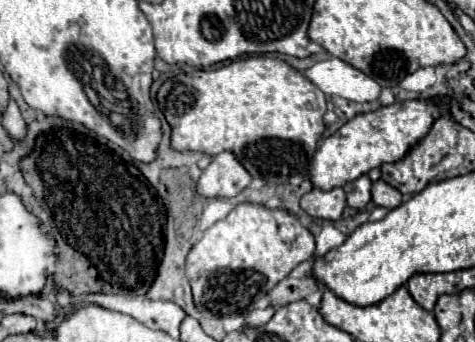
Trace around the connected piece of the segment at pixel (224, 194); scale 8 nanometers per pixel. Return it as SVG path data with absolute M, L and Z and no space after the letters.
M221 152L203 170L197 192L205 198L233 198L251 184L253 176L233 152Z

